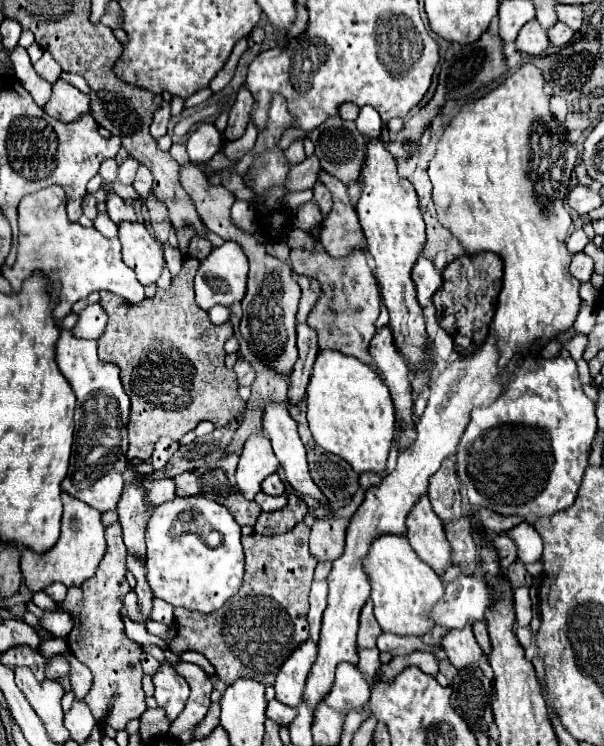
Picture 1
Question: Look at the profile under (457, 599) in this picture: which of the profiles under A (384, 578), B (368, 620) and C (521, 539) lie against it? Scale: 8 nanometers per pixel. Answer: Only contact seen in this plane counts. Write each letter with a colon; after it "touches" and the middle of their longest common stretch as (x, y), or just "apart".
A: touches (433, 605)
B: apart
C: apart

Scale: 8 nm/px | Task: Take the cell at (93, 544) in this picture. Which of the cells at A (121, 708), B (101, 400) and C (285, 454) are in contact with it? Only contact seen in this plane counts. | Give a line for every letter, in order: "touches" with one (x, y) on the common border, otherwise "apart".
A: touches (97, 565)
B: touches (82, 501)
C: apart

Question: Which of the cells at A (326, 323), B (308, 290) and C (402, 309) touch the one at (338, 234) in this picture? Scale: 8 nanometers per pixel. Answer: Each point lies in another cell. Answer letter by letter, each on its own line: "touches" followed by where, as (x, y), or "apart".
A: touches (328, 252)
B: apart
C: touches (361, 228)

